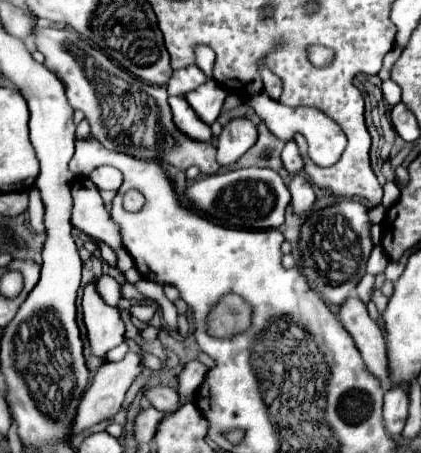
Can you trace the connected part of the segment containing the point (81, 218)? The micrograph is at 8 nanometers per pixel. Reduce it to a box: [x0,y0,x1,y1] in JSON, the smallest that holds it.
[72,177,122,249]

